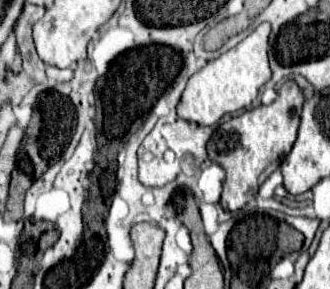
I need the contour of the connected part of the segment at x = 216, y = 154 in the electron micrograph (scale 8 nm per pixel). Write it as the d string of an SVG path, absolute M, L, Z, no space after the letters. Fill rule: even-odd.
M288 80L280 86L278 98L268 106L256 106L252 110L242 112L240 116L230 118L228 122L218 124L212 138L208 140L208 158L216 164L220 164L226 172L224 176L224 196L220 198L220 204L226 212L236 212L246 206L250 198L256 196L260 184L278 170L280 162L288 156L288 152L294 146L300 112L302 112L304 96L302 90L296 86L296 82Z

